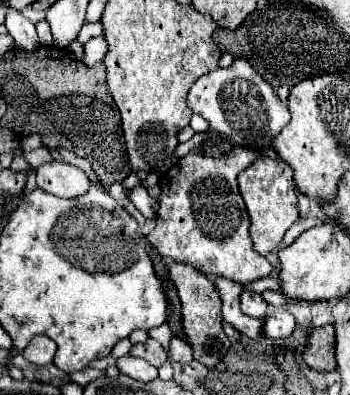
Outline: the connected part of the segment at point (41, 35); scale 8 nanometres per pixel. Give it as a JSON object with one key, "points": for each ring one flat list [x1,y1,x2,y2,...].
{"points":[[42,19,36,23,36,33,38,33,38,39,40,39,40,45,52,45,54,39,52,39,52,33,50,33,50,27,48,23]]}

